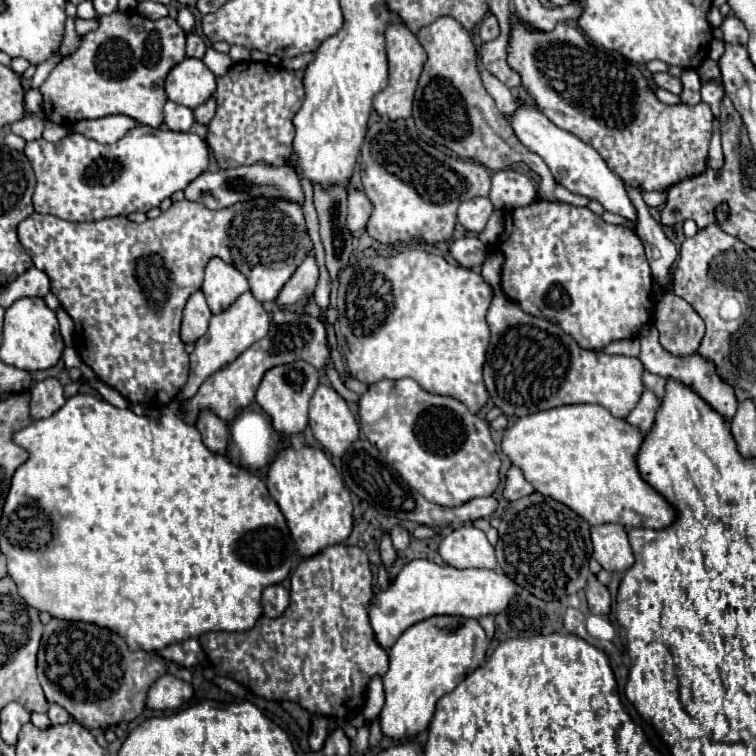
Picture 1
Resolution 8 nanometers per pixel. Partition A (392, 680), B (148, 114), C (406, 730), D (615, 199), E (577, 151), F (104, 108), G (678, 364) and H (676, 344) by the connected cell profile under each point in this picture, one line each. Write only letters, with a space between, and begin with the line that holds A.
A C
B F
D E
G
H

